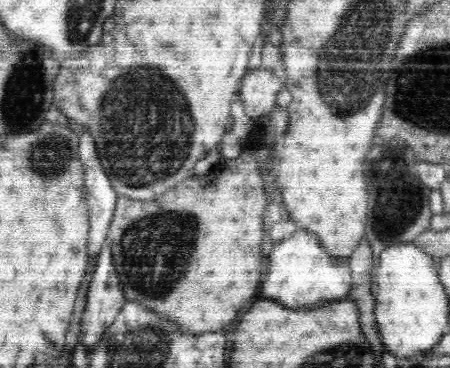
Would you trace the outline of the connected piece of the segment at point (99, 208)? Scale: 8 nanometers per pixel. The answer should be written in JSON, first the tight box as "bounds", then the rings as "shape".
{"bounds":[80,128,118,260],"shape":[[[85,128],[80,137],[80,162],[83,163],[83,187],[86,190],[88,215],[91,216],[87,258],[94,260],[105,247],[105,234],[112,222],[112,212],[116,210],[118,194],[102,168],[95,140]]]}

